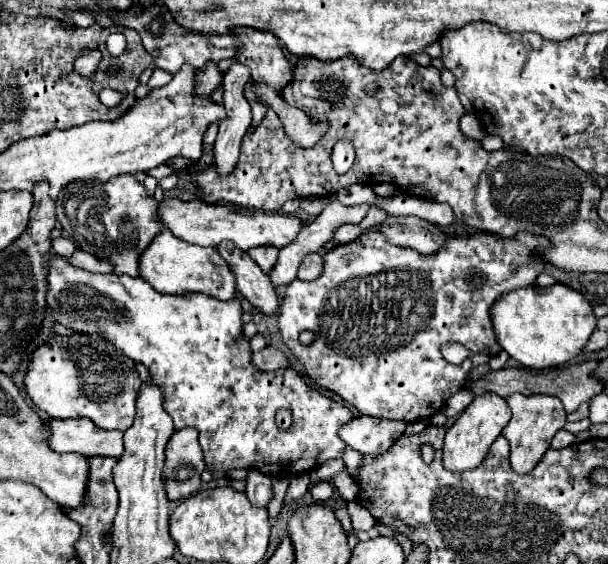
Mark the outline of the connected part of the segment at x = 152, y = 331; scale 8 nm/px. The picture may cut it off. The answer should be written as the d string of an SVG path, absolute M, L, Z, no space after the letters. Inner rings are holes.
M50 252L48 264L46 304L54 320L72 332L98 334L104 340L110 340L128 358L142 362L154 384L164 392L164 410L172 416L174 428L182 430L192 426L200 432L200 446L210 470L226 474L232 468L246 468L290 478L342 456L346 444L340 440L338 430L354 418L352 410L326 398L316 388L310 388L292 368L274 372L260 372L254 368L250 364L250 342L242 334L242 308L236 298L222 302L200 292L196 292L196 296L164 296L150 284L144 284L140 276L84 272L54 252ZM278 408L292 410L294 420L288 430L280 430L274 422Z

